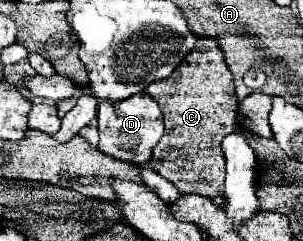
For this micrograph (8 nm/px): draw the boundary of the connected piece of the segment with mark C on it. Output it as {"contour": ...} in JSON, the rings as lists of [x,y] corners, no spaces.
{"contour":[[[200,37],[196,45],[208,47],[194,47],[170,77],[156,81],[144,91],[160,105],[166,127],[164,137],[154,147],[150,167],[168,179],[182,195],[196,193],[208,199],[224,199],[226,169],[220,143],[228,133],[234,131],[238,97],[234,95],[236,89],[232,73],[224,61],[218,41]]]}

